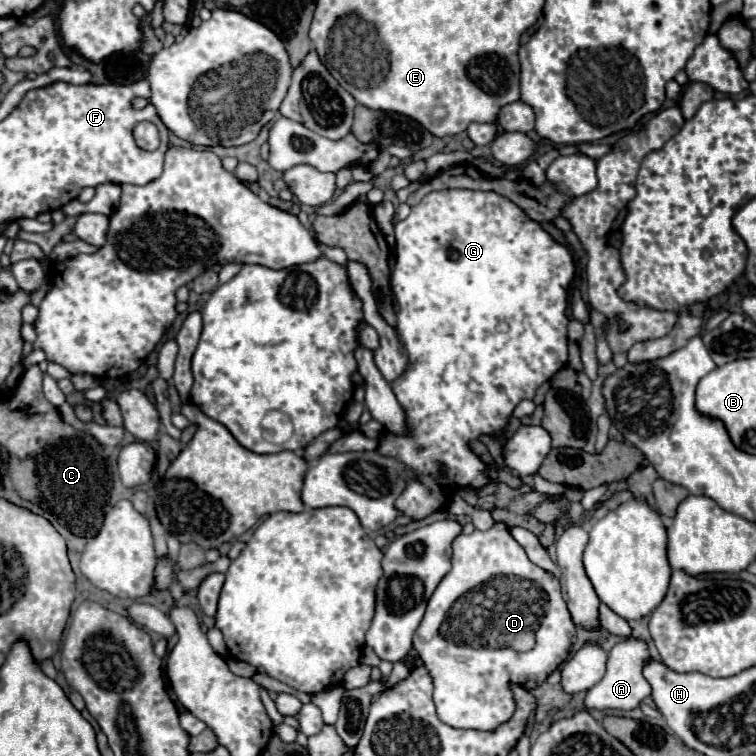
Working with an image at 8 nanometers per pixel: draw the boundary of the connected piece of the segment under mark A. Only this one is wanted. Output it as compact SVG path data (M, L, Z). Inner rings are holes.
M627 638L615 644L607 656L607 672L601 678L601 682L597 682L593 688L587 690L583 708L585 710L633 710L641 706L641 702L651 694L649 682L641 674L641 668L647 658L649 658L647 646L637 638Z

